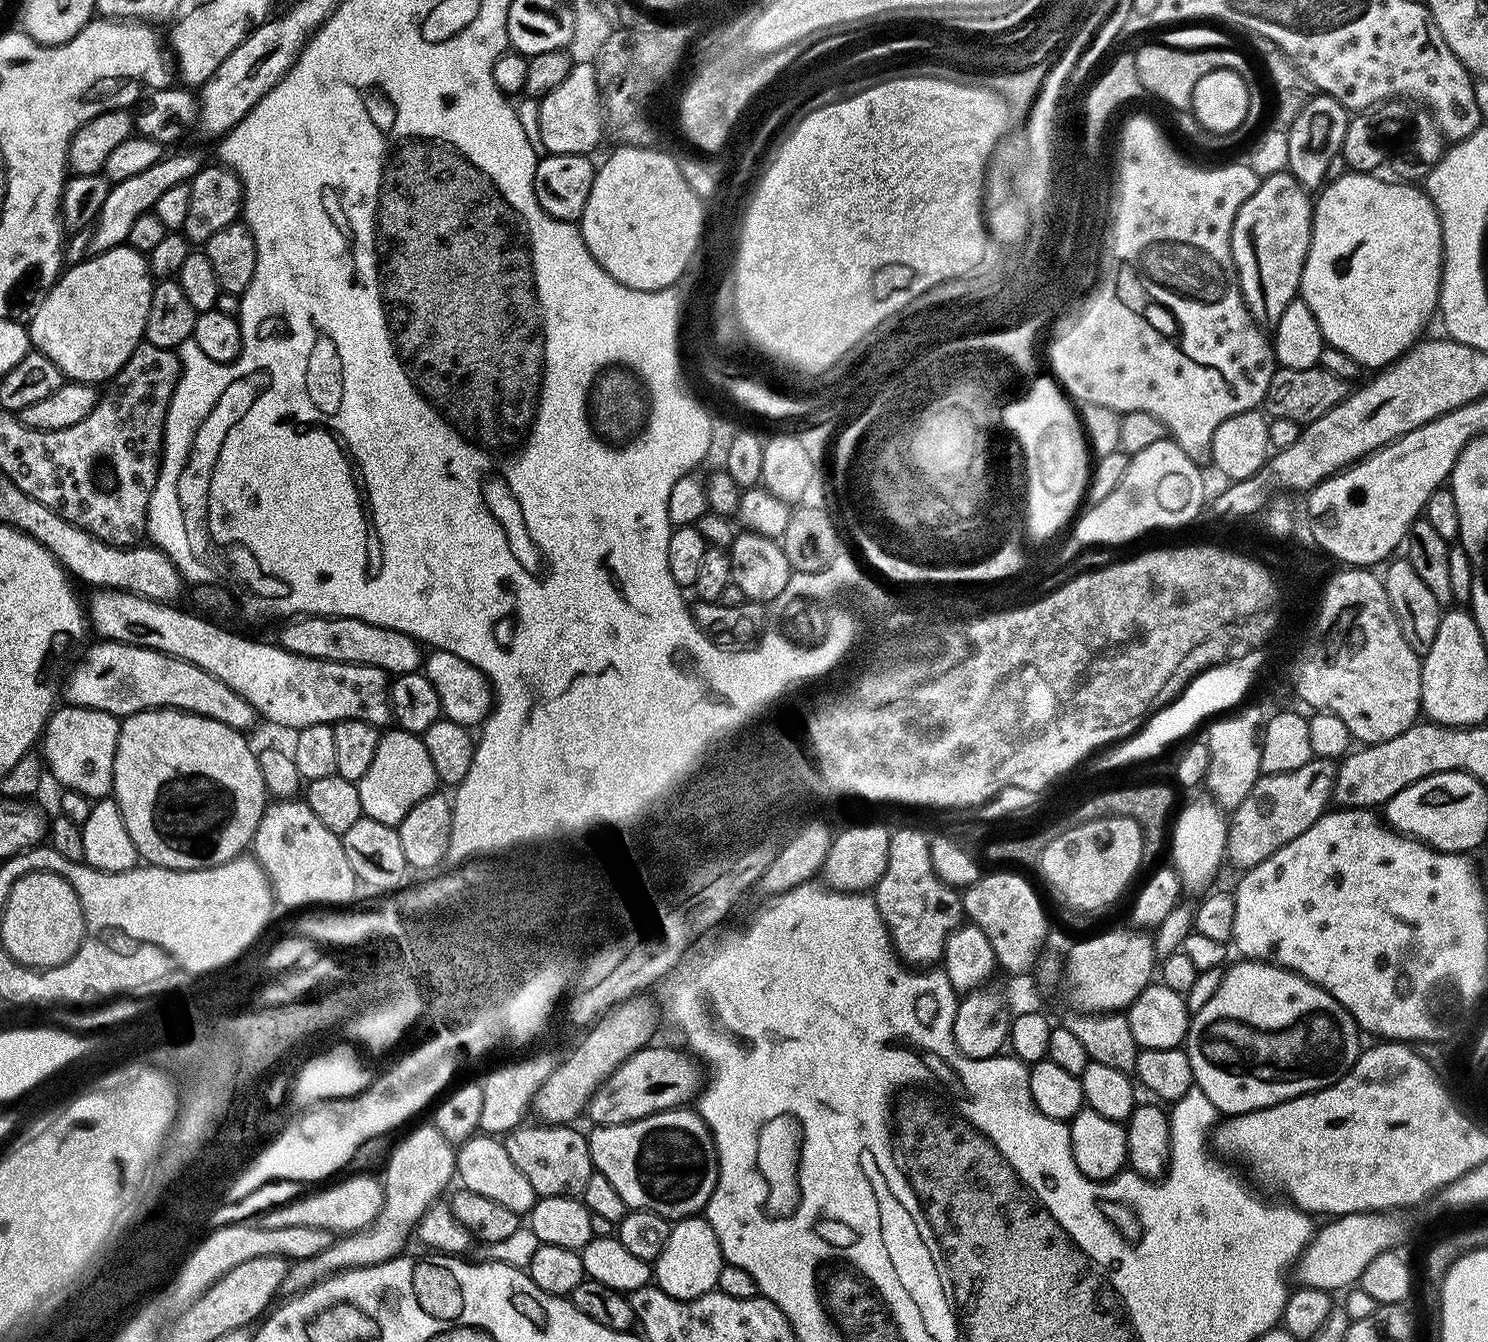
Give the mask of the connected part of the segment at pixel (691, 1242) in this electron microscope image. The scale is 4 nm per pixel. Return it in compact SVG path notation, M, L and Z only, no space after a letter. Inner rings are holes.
M700 1214L687 1216L672 1224L666 1246L662 1246L662 1254L654 1261L654 1283L675 1300L702 1298L702 1294L717 1291L718 1274L722 1274L725 1263L718 1234L714 1234L707 1219Z

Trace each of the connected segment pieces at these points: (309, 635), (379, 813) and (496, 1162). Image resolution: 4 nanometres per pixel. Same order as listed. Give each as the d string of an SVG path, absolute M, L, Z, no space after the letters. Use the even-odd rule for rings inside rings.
M309 616L285 624L288 625L281 630L278 643L281 648L299 656L315 660L337 660L343 664L364 664L367 668L379 668L381 672L391 674L393 677L421 671L421 645L413 636L407 636L398 630L379 628L358 618L345 616L335 618Z
M392 726L389 732L381 735L370 767L355 783L363 815L391 828L396 828L418 802L438 788L434 762L430 762L430 750L426 750L423 739L417 733L407 732L399 726Z
M477 1134L455 1149L456 1165L454 1172L460 1175L459 1183L466 1190L474 1190L474 1194L482 1194L482 1198L490 1198L501 1206L514 1210L514 1214L523 1217L532 1211L537 1202L534 1186L514 1166L510 1154L506 1154L503 1139L492 1134Z

